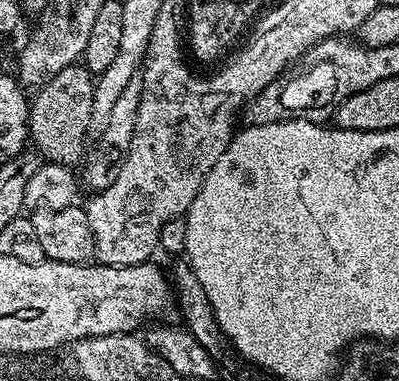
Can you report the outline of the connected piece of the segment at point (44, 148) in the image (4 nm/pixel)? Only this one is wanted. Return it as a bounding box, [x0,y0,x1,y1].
[30,63,95,167]

